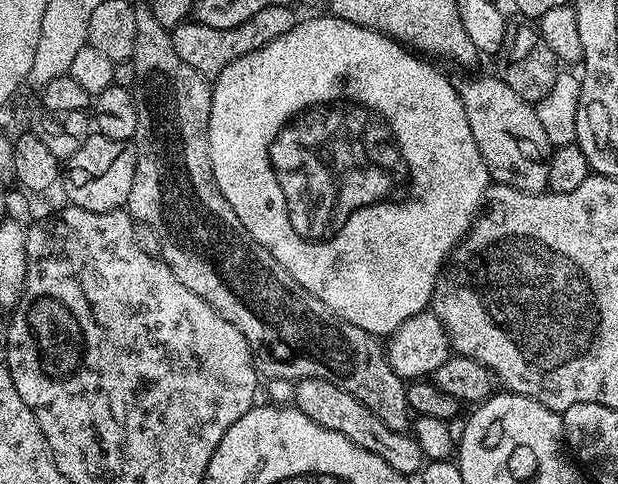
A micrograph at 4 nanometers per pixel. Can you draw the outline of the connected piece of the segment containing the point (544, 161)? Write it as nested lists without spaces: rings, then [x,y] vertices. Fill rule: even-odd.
[[[497,74],[465,80],[459,84],[459,91],[467,122],[474,132],[475,146],[479,146],[479,154],[490,177],[497,184],[506,184],[520,192],[546,191],[551,145],[539,123],[536,107],[519,98],[519,94],[515,94],[515,90],[511,90],[511,86],[507,86],[507,82],[503,82]],[[504,124],[505,132],[493,132]]]

